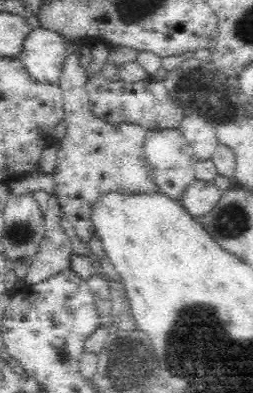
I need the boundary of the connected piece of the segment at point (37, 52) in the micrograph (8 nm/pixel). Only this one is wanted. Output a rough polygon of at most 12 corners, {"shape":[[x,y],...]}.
{"shape":[[35,28],[19,57],[35,80],[59,84],[68,56],[58,34]]}

